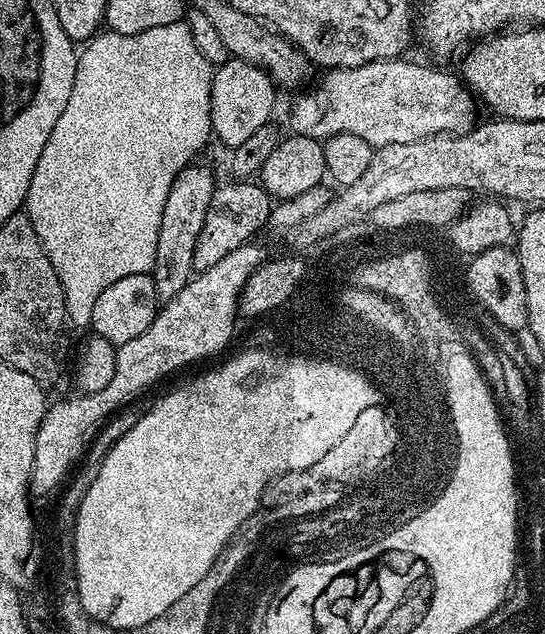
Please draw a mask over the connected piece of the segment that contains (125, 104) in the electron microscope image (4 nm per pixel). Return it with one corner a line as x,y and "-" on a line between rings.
184,20
175,22
174,24
162,24
162,28
146,28
144,32
138,32
137,34
100,32
97,33
96,37
89,38
83,49
79,51
76,60
76,71
74,72
74,88
70,88
70,100
66,100
66,109
62,111
62,116
58,116
58,124
54,124
54,132
50,132
50,140
46,140
46,148
42,148
42,156
38,156
38,168
34,168
34,176
30,180
30,192
26,196
23,205
30,224
34,224
34,232
38,232
38,240
42,244
46,256
50,256
50,264
54,264
54,272
58,272
58,280
64,289
64,303
66,304
68,321
73,327
91,327
92,317
94,316
94,304
98,301
98,296
102,296
102,292
106,292
106,288
110,288
110,284
115,284
116,281
122,280
126,276
151,274
154,268
154,252
158,252
158,228
162,228
162,208
166,208
166,196
170,196
170,188
174,184
178,172
182,172
182,168
190,165
193,159
195,159
192,157
207,144
208,138
210,142
210,139
213,137
212,121
210,120
210,88
212,87
213,69
214,67
206,60
206,56
202,56
202,52
198,52
198,47
194,44
194,36
190,36
190,28
187,21

